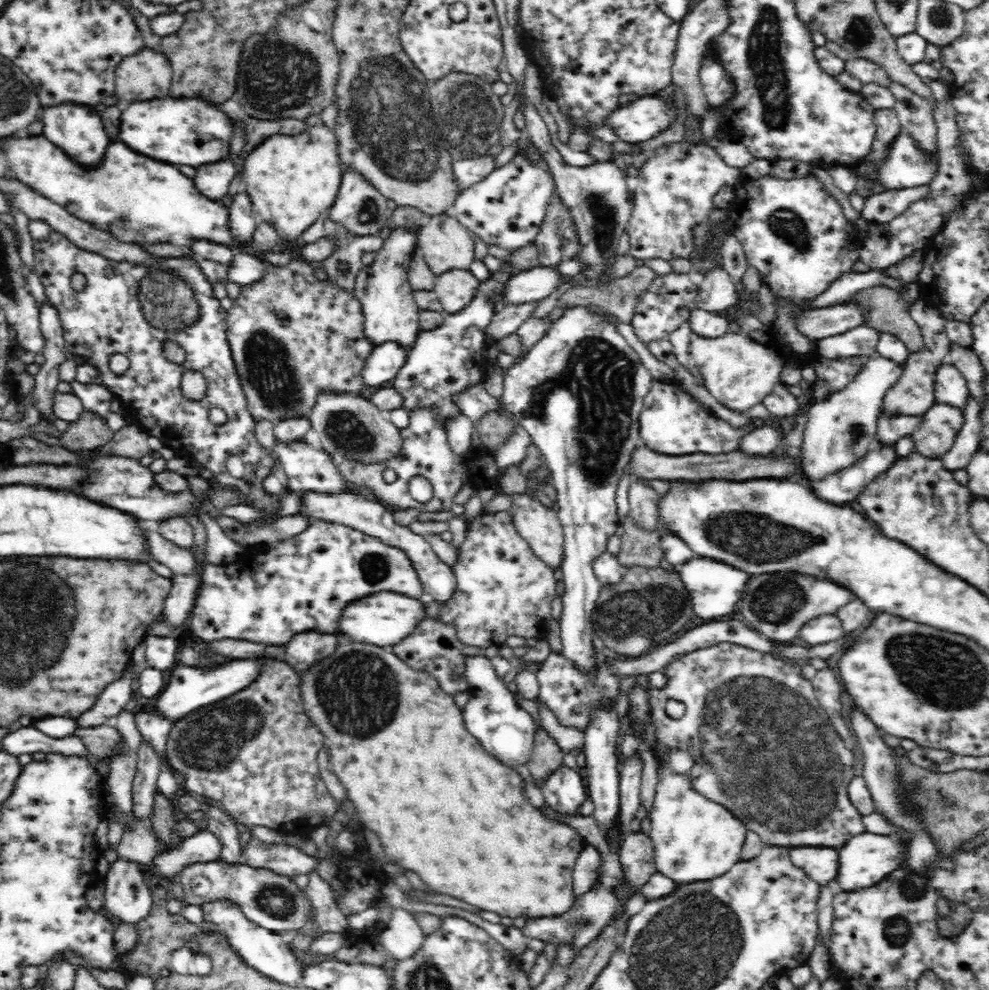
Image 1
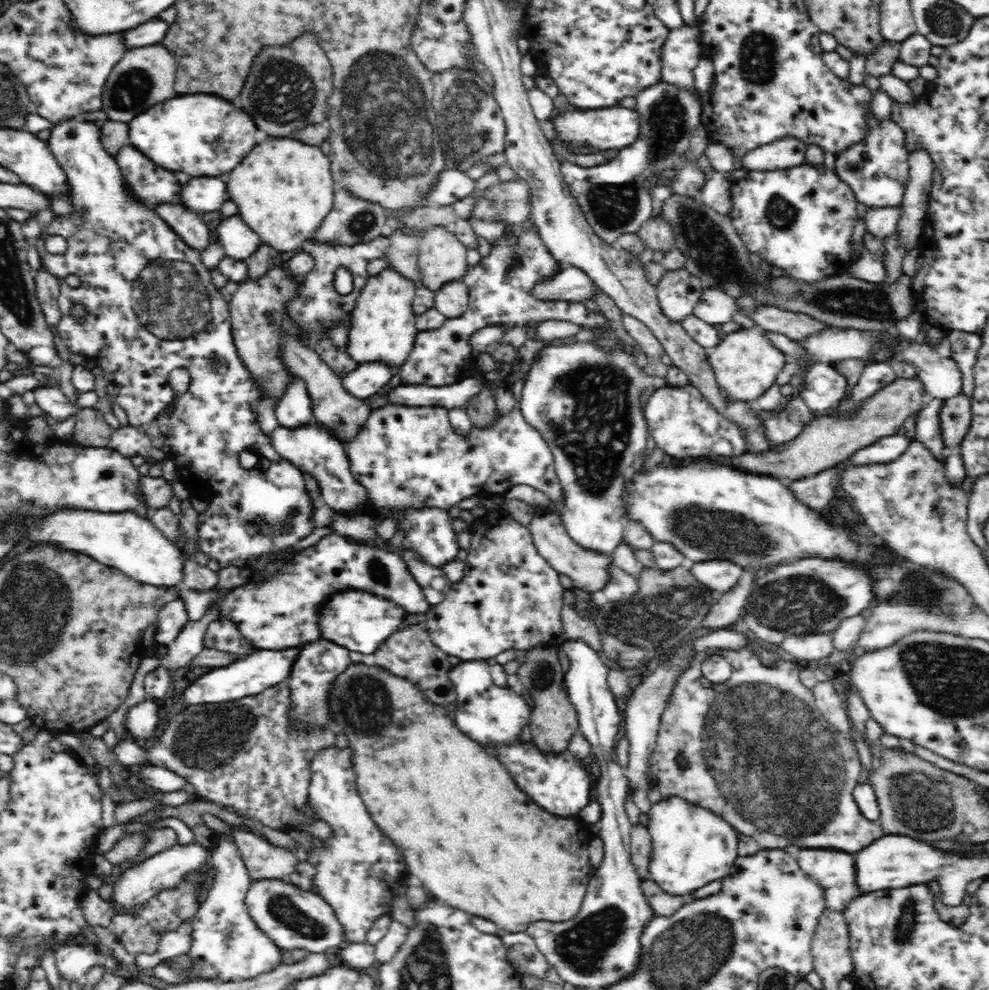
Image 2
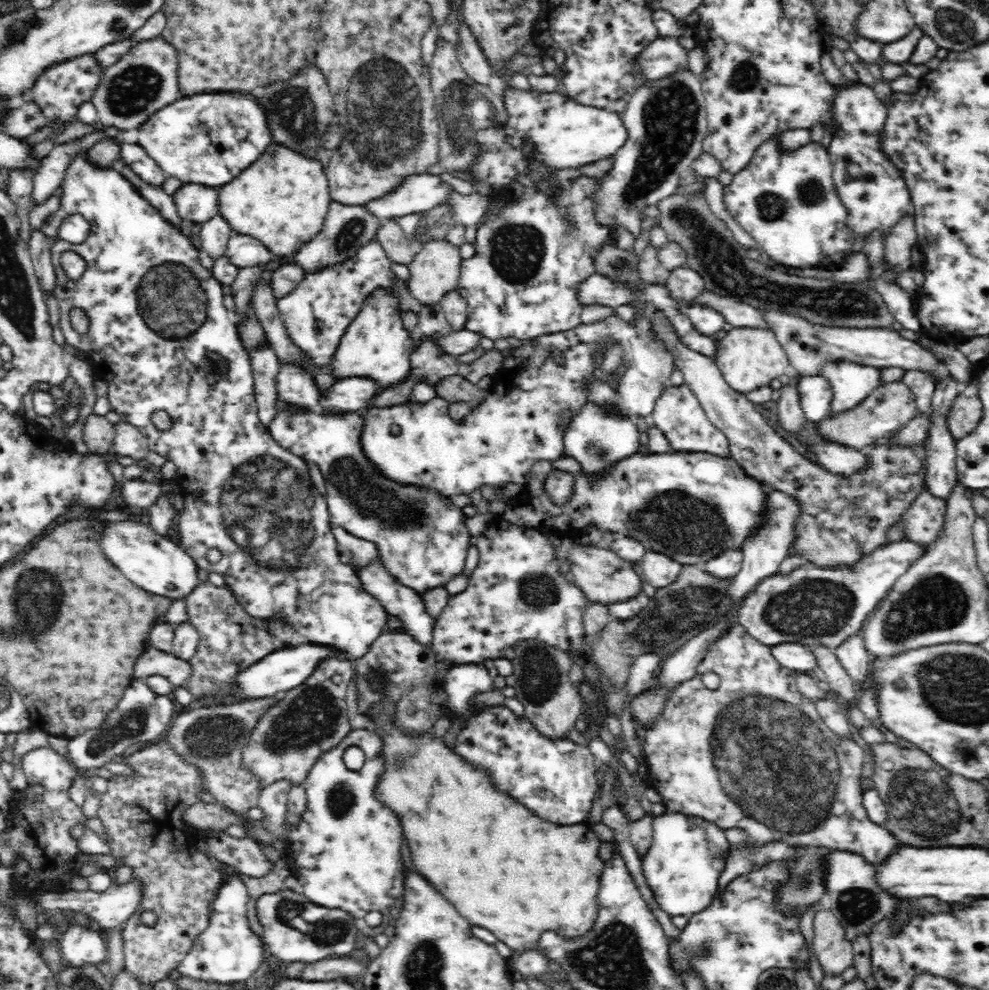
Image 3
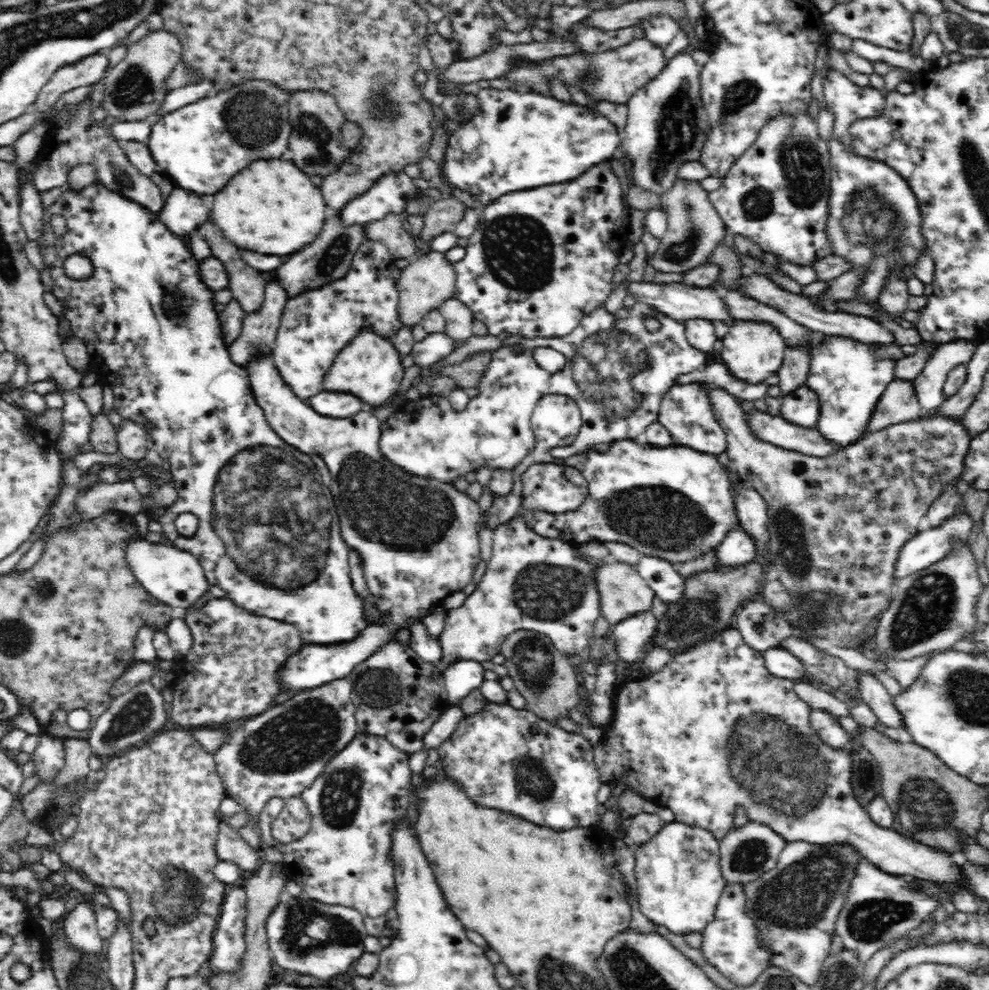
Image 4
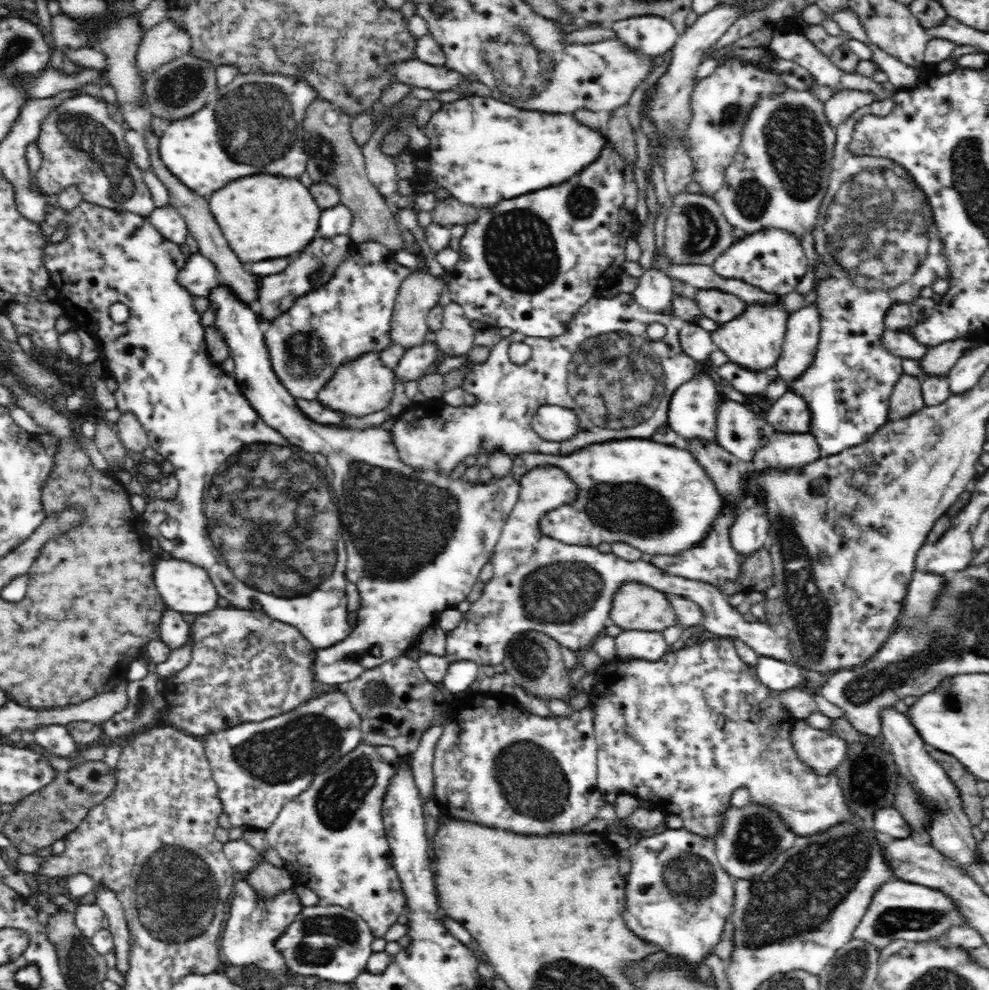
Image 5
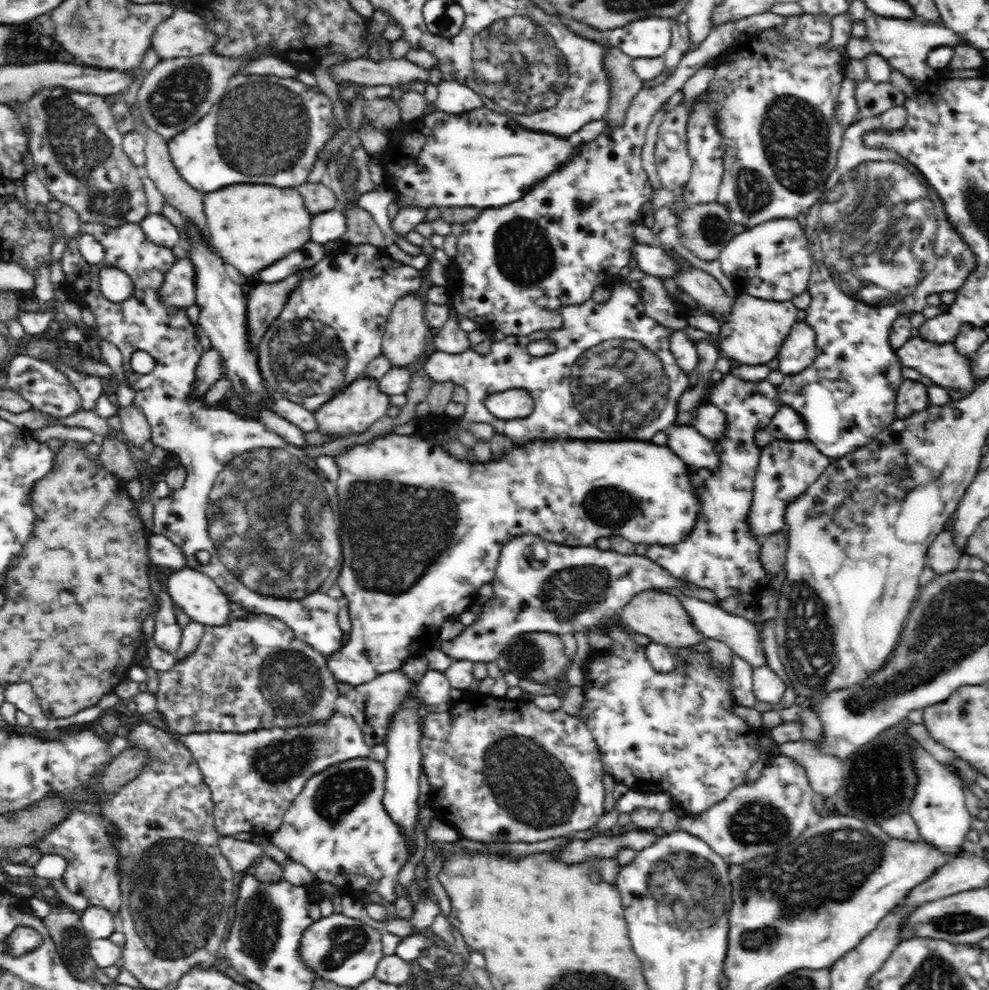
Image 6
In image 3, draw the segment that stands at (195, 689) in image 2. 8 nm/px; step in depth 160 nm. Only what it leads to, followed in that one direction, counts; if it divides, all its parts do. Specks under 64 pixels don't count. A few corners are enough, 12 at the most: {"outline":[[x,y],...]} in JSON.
{"outline":[[278,648],[235,678],[241,700],[285,693],[342,651]]}

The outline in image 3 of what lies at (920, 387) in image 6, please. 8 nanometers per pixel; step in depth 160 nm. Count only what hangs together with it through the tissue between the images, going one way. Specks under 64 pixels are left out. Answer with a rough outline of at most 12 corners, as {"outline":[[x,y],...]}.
{"outline":[[886,382],[838,418],[828,440],[860,451],[893,438],[918,414],[915,394]]}

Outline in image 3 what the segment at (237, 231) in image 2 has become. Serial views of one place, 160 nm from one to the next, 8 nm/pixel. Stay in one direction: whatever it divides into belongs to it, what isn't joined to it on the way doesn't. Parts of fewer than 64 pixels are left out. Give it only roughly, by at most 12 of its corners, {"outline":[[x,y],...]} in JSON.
{"outline":[[230,235],[225,255],[239,268],[275,258],[258,239]]}

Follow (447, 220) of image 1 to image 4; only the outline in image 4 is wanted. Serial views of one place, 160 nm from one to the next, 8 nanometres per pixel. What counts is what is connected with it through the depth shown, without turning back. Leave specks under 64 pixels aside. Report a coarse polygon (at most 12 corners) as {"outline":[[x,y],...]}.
{"outline":[[429,251],[401,269],[406,329],[452,298],[455,268]]}

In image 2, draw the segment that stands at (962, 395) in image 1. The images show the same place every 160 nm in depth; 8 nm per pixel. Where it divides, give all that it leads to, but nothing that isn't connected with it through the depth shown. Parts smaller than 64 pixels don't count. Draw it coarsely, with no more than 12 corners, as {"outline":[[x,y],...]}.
{"outline":[[827,327],[794,342],[814,363],[904,361],[927,397],[962,392],[954,359],[891,331]]}

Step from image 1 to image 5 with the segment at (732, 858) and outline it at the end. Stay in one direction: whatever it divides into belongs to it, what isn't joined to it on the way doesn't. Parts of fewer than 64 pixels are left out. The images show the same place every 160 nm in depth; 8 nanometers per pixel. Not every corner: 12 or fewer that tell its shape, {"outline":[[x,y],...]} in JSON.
{"outline":[[712,837],[634,840],[626,926],[708,974],[734,878]]}

